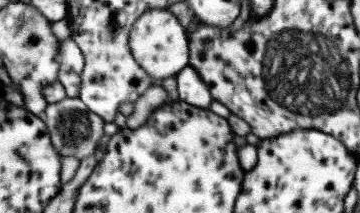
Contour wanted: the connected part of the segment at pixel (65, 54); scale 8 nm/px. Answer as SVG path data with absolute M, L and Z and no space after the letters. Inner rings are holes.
M69 36L60 42L60 68L58 80L63 84L68 96L79 98L81 74L84 68L84 55L75 40Z

